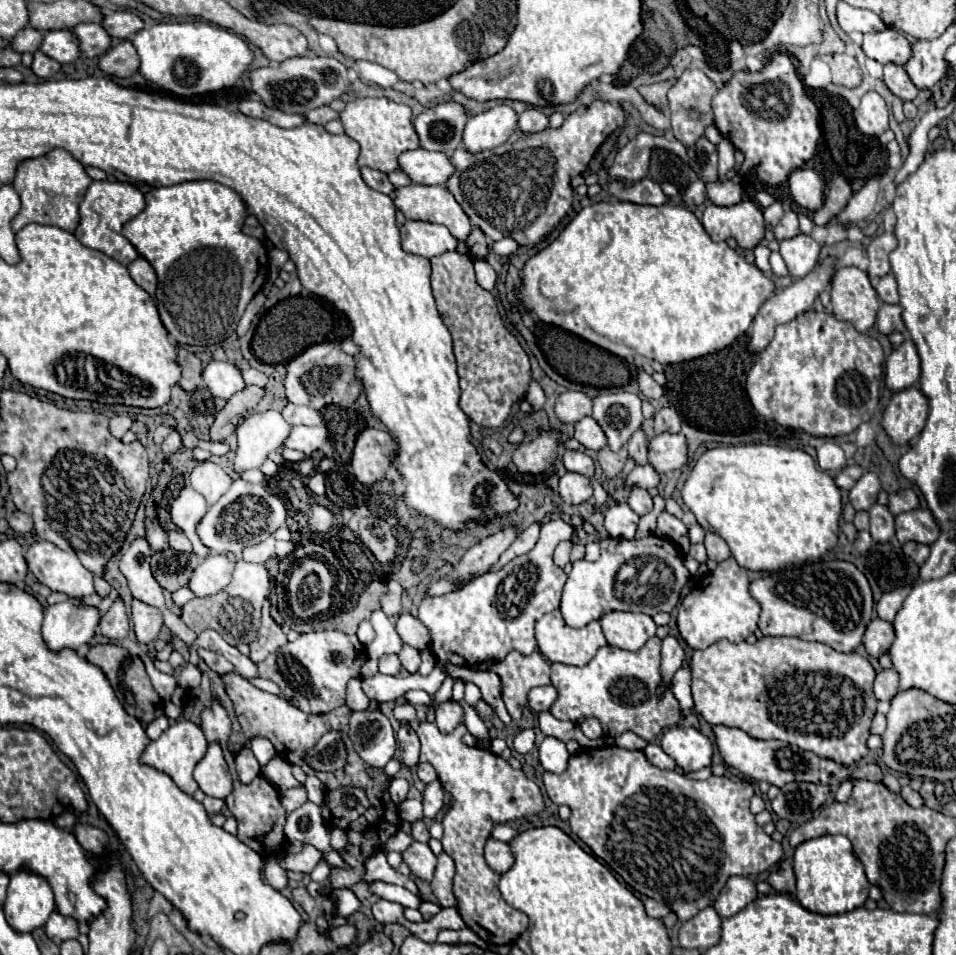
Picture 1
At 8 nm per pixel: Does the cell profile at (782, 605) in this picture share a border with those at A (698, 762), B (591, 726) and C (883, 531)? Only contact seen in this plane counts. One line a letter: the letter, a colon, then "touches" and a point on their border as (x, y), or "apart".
A: apart
B: apart
C: apart

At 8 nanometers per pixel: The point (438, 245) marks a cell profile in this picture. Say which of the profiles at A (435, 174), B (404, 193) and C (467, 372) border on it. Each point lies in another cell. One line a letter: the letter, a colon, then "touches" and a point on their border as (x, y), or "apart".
A: apart
B: touches (441, 225)
C: touches (443, 252)

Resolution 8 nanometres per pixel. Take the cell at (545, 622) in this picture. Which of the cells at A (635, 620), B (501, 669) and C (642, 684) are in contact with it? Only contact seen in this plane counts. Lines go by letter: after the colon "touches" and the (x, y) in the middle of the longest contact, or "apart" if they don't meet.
A: touches (603, 632)
B: touches (543, 656)
C: touches (578, 665)

